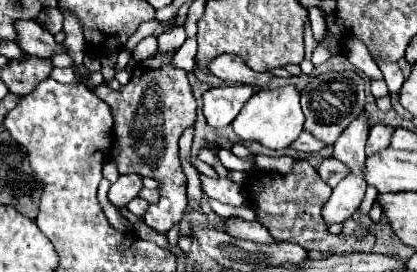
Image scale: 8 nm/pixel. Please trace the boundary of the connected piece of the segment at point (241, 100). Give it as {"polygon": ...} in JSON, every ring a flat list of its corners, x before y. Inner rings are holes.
{"polygon":[[218,86,202,94,202,114,212,128,230,126,254,94,252,86]]}

